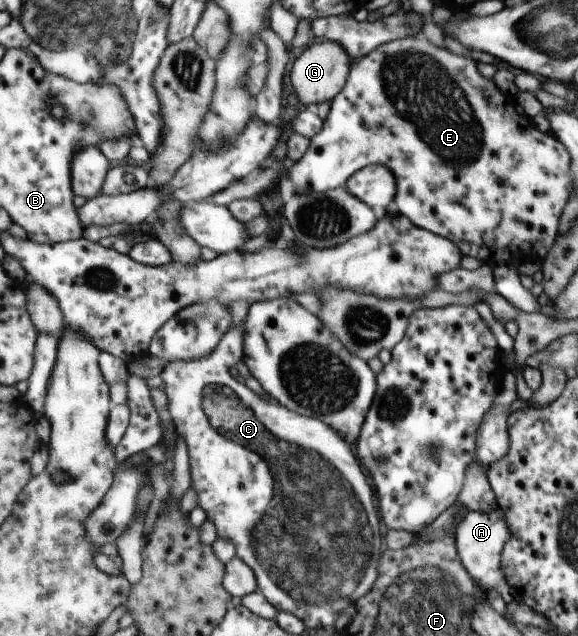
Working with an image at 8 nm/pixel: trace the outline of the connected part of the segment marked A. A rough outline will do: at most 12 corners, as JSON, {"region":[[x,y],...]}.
{"region":[[503,510],[467,511],[456,540],[470,579],[514,599],[501,569]]}

